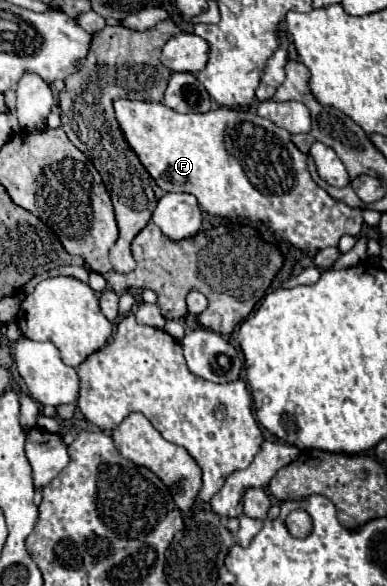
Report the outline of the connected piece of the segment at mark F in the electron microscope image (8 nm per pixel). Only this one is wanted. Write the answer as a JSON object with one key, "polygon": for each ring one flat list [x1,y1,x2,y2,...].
{"polygon":[[114,101,116,117,120,129,140,157,146,171,158,183,162,191,170,193,190,193,198,199,202,211,212,217,230,219,236,217,240,221,264,223,274,239,288,243,290,247,298,247,302,251,320,251,324,247,336,247,342,235,356,237,362,231,364,219,362,209,354,209,344,205,342,201,332,199,322,187,314,183,310,177,306,155,296,149,286,129,276,127,268,119,248,111,248,109,214,109,208,113,178,113,168,109,162,103,146,103,146,101]]}

